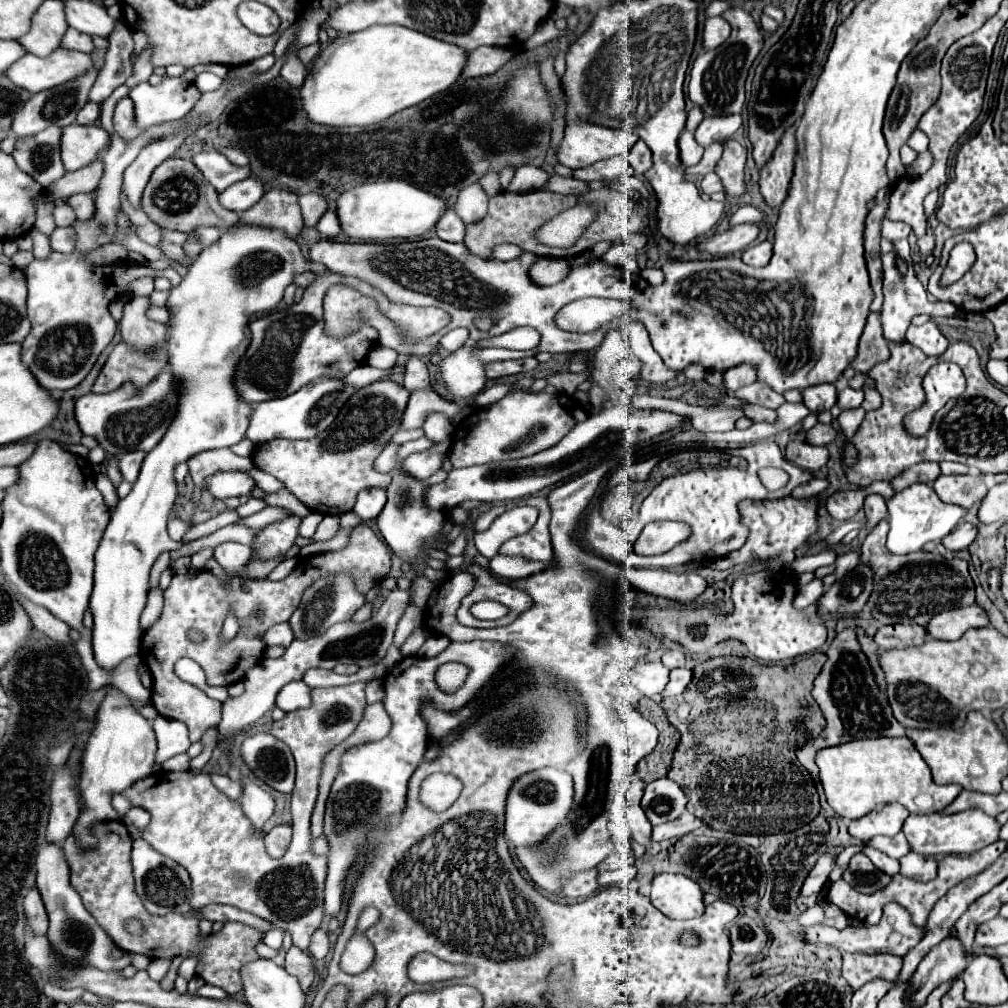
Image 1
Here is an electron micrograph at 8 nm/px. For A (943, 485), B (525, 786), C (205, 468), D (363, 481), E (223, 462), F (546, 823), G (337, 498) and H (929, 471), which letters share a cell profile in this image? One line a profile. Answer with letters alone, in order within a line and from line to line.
A
B F
C E
D G
H

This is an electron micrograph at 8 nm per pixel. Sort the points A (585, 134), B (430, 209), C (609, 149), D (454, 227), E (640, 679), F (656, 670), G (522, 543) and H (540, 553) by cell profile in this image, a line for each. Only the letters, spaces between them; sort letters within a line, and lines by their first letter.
A C
B
D
E F
G H

